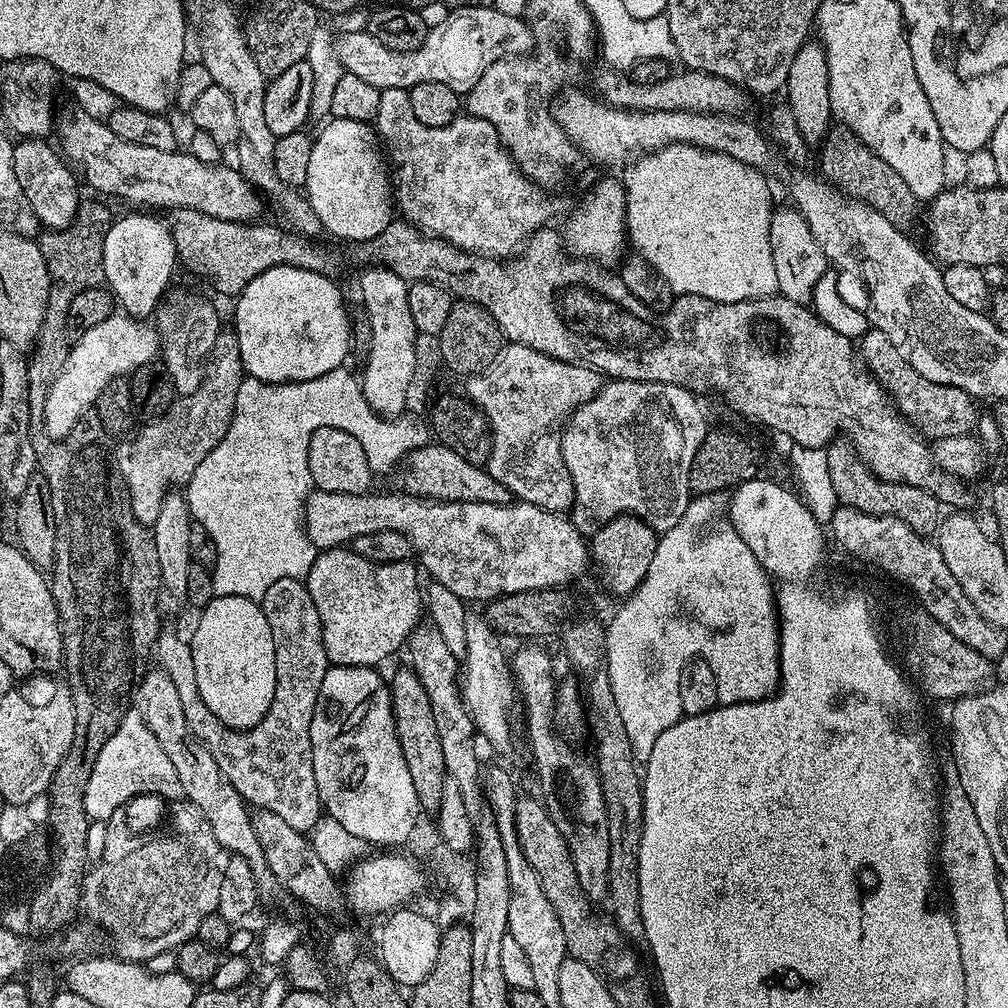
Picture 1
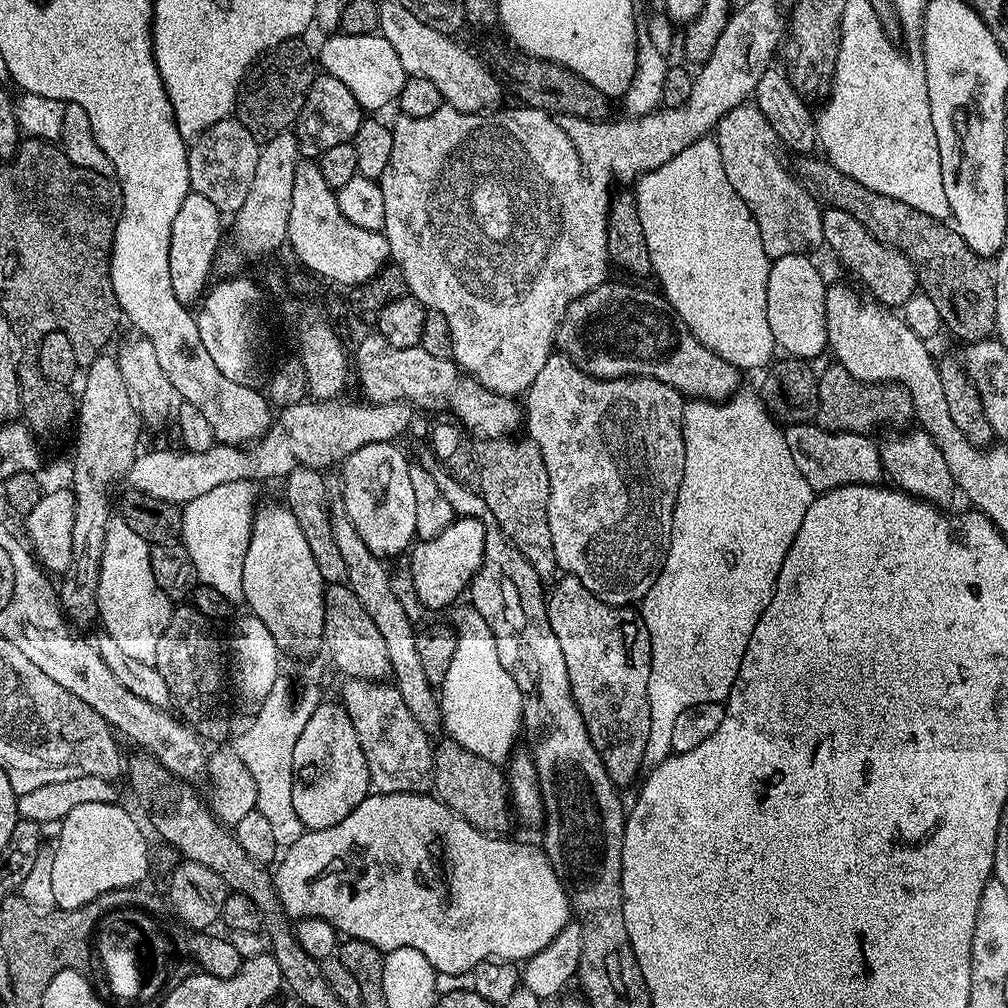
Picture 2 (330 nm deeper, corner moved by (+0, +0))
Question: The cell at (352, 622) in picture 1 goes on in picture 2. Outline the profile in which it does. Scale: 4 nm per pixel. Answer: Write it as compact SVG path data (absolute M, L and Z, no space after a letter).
M469 516L453 519L442 534L429 540L420 540L411 549L412 588L416 596L428 608L444 608L465 595L472 576L484 561L484 527Z

